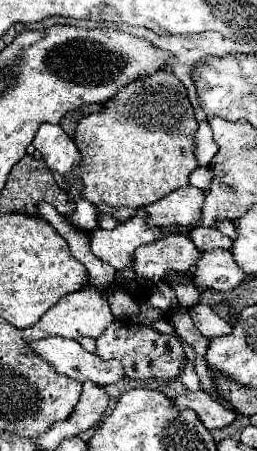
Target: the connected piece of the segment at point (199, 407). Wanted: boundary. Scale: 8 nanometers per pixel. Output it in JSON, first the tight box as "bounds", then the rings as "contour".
{"bounds":[174,390,236,430],"contour":[[[206,390],[202,392],[184,392],[174,400],[176,408],[184,410],[190,408],[198,414],[198,418],[206,424],[208,430],[226,428],[236,420],[236,412],[232,408],[226,408],[220,400],[216,402],[214,396],[210,396]]]}

